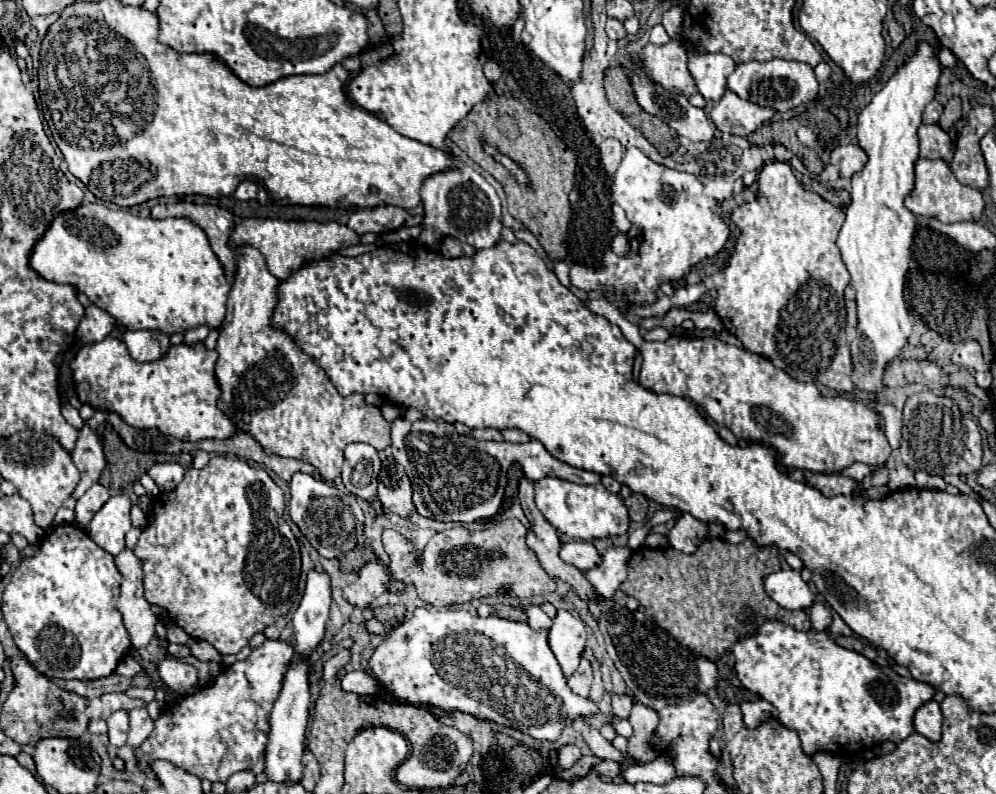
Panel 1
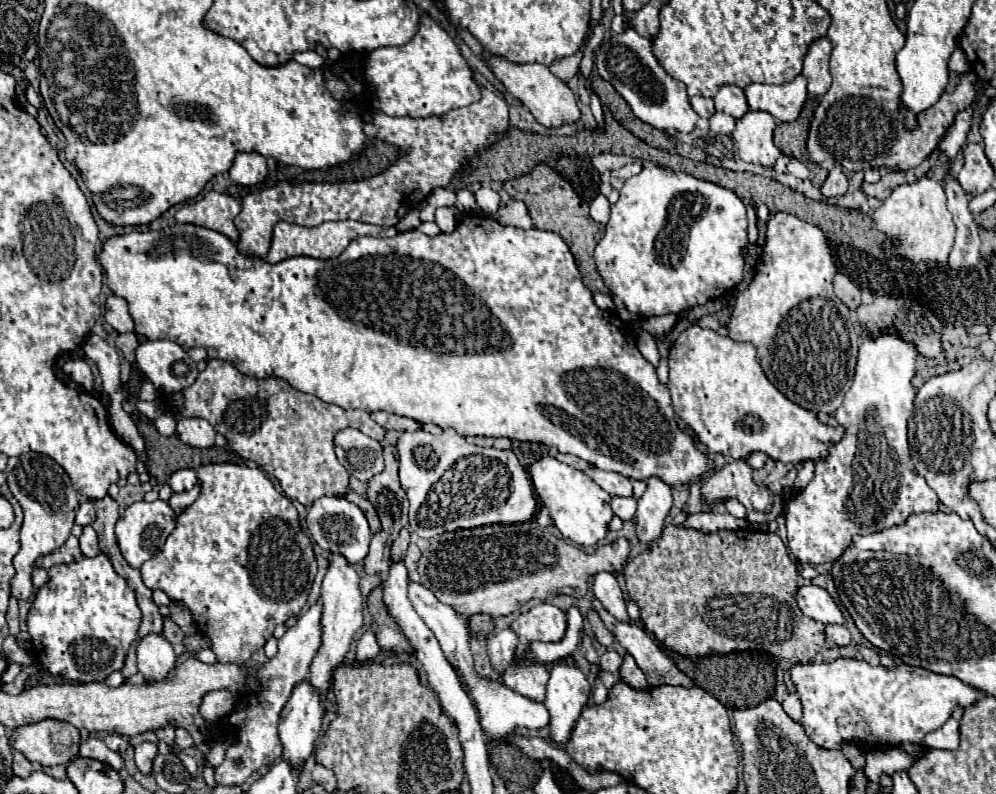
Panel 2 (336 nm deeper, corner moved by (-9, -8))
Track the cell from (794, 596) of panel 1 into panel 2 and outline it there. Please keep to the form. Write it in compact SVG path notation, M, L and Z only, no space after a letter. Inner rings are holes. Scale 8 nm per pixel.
M806 585L798 589L798 607L802 609L804 615L812 617L814 621L820 621L824 625L828 623L844 623L844 615L840 607L834 603L830 593L822 587Z

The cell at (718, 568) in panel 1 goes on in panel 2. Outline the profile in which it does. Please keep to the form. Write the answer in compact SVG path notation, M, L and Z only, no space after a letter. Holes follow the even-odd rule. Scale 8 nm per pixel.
M666 525L658 541L624 567L624 577L630 599L640 605L644 627L680 655L702 657L754 649L770 653L778 661L810 663L824 647L824 625L806 617L796 603L798 569L776 533L754 529L746 529L746 533L728 529L702 533L690 527Z

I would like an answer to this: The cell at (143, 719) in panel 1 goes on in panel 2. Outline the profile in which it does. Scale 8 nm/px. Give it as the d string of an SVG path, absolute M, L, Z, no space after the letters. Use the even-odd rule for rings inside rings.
M140 743L136 747L136 767L140 773L148 775L152 771L152 759L156 755L156 745L154 743Z

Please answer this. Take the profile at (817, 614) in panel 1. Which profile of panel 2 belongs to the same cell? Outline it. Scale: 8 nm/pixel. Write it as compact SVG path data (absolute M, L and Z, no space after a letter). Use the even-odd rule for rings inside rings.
M826 625L826 637L836 645L850 645L850 633L844 625Z

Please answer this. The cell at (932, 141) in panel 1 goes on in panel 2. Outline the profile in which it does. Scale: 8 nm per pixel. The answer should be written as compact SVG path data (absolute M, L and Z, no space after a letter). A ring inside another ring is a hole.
M946 177L944 191L948 197L948 211L952 213L956 223L954 249L948 257L948 269L958 271L974 267L980 261L980 237L978 237L978 225L974 223L974 217L968 209L966 193L962 191L960 183L950 177Z

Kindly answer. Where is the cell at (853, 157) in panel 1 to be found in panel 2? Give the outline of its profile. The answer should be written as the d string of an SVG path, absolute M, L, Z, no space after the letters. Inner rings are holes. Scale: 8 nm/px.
M834 167L828 173L826 183L820 187L820 193L824 197L838 197L838 195L844 195L846 191L848 191L848 179L840 167Z

